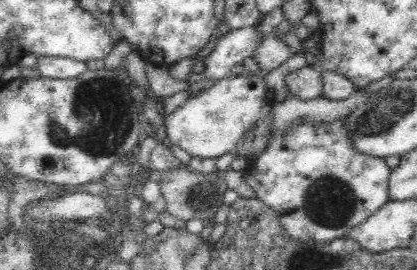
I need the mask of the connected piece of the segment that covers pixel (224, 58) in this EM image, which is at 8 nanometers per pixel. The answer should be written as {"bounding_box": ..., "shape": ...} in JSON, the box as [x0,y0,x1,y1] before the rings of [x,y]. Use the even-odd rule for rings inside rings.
{"bounding_box":[201,25,261,82],"shape":[[[254,25],[236,30],[230,29],[214,43],[213,49],[203,58],[201,80],[214,82],[231,76],[232,66],[252,56],[254,48],[261,39],[256,35]]]}

